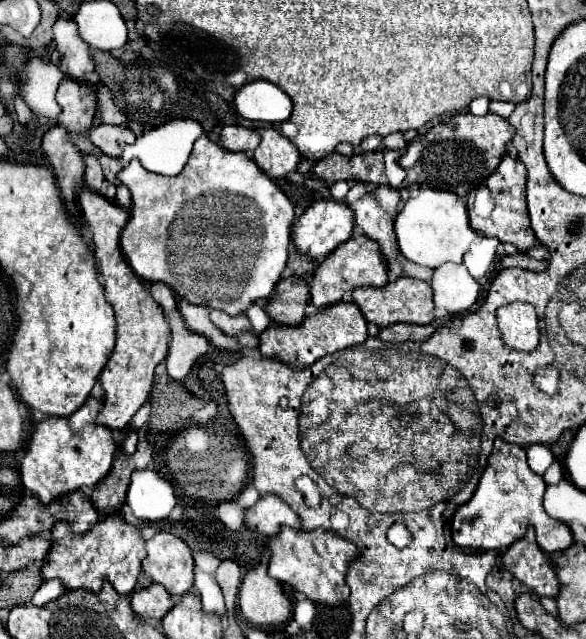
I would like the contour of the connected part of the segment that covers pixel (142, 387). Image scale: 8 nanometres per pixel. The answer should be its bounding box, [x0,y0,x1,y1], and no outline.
[79,185,169,431]

